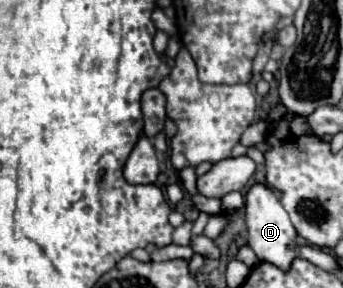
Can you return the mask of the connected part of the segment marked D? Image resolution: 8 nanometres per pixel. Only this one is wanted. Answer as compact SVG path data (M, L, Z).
M255 183L247 195L245 195L245 221L249 227L249 247L257 253L261 261L271 261L273 265L279 265L281 269L287 269L291 261L295 259L295 249L291 247L297 231L289 221L287 211L283 209L279 197L275 191L265 183Z

